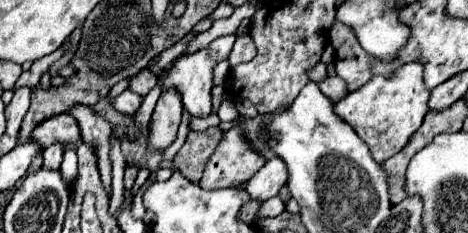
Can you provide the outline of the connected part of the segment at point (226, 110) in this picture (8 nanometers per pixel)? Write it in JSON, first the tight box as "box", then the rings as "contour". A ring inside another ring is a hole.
{"box":[218,99,238,121],"contour":[[[230,99],[222,101],[222,105],[218,109],[218,117],[220,117],[220,121],[234,121],[238,117],[238,111]]]}

